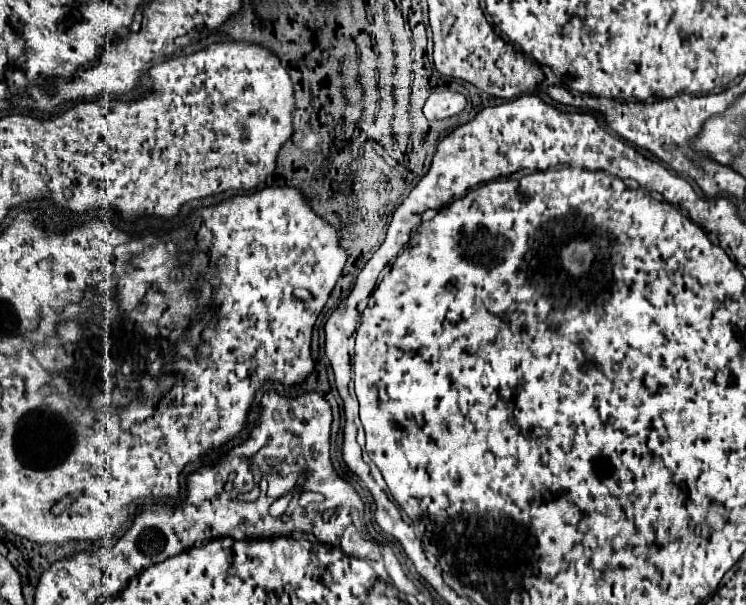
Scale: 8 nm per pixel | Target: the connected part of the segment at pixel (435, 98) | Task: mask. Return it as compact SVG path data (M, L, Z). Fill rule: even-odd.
M441 90L441 92L433 92L425 106L425 118L427 120L443 120L443 118L451 118L455 114L459 114L465 108L467 100L463 94L453 92L453 90Z

